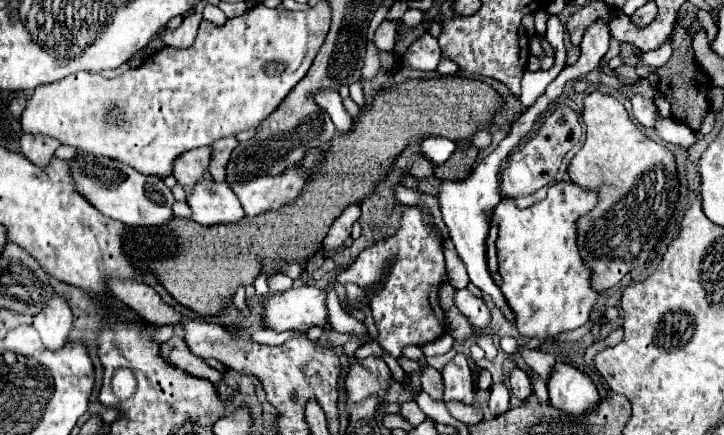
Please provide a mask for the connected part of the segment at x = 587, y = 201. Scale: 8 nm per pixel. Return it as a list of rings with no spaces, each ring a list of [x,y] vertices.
[[[556,182],[548,188],[548,194],[542,202],[532,208],[518,208],[514,200],[504,198],[492,216],[492,226],[496,228],[496,256],[498,266],[492,274],[496,284],[502,288],[512,312],[516,312],[516,328],[526,338],[548,338],[566,330],[576,330],[584,326],[590,318],[590,310],[596,302],[596,292],[590,288],[590,272],[582,264],[580,254],[576,252],[576,220],[580,214],[596,206],[596,192],[586,192],[576,188],[572,182]]]

